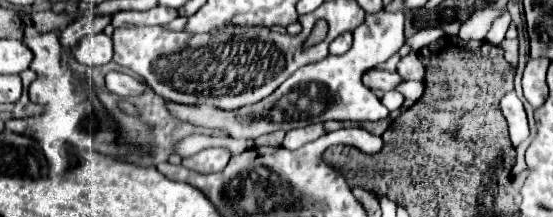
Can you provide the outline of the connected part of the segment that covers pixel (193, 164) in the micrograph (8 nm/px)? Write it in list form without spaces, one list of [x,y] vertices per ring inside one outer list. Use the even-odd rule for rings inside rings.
[[[206,148],[190,158],[184,158],[182,166],[194,172],[208,174],[208,172],[220,172],[228,164],[228,160],[230,160],[230,152],[226,152],[224,148]]]

